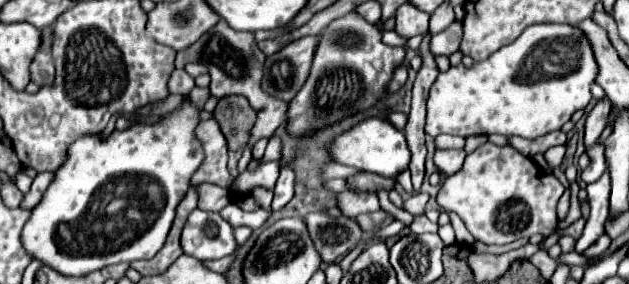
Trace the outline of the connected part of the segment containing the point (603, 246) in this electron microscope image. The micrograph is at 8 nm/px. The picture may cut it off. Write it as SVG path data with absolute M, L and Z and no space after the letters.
M602 234L602 236L600 236L600 238L598 238L598 240L590 246L590 248L586 248L582 254L584 254L586 258L596 258L596 256L602 256L602 254L610 248L610 242L612 242L612 240L610 240L606 234Z

